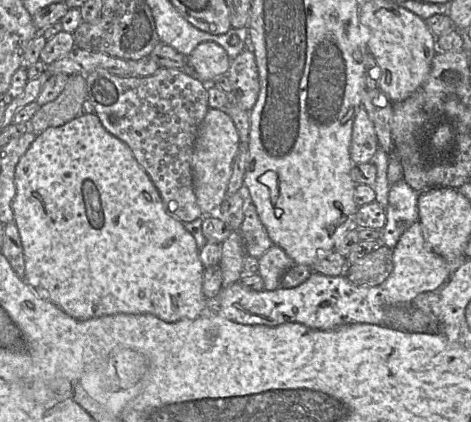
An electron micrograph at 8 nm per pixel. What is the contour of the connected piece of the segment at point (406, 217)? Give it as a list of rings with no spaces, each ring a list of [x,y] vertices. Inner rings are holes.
[[[403,179],[390,186],[387,220],[381,230],[382,245],[393,250],[404,231],[419,220],[419,195],[420,192],[412,189]]]

